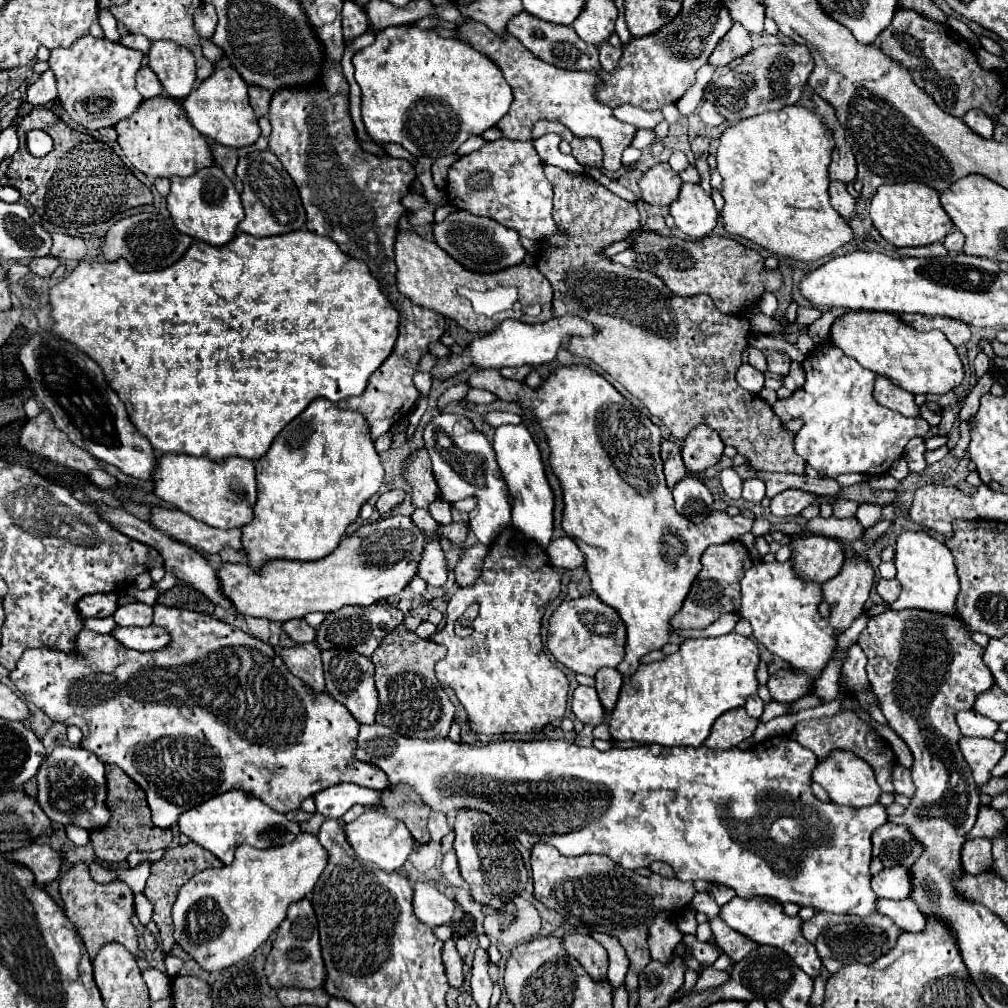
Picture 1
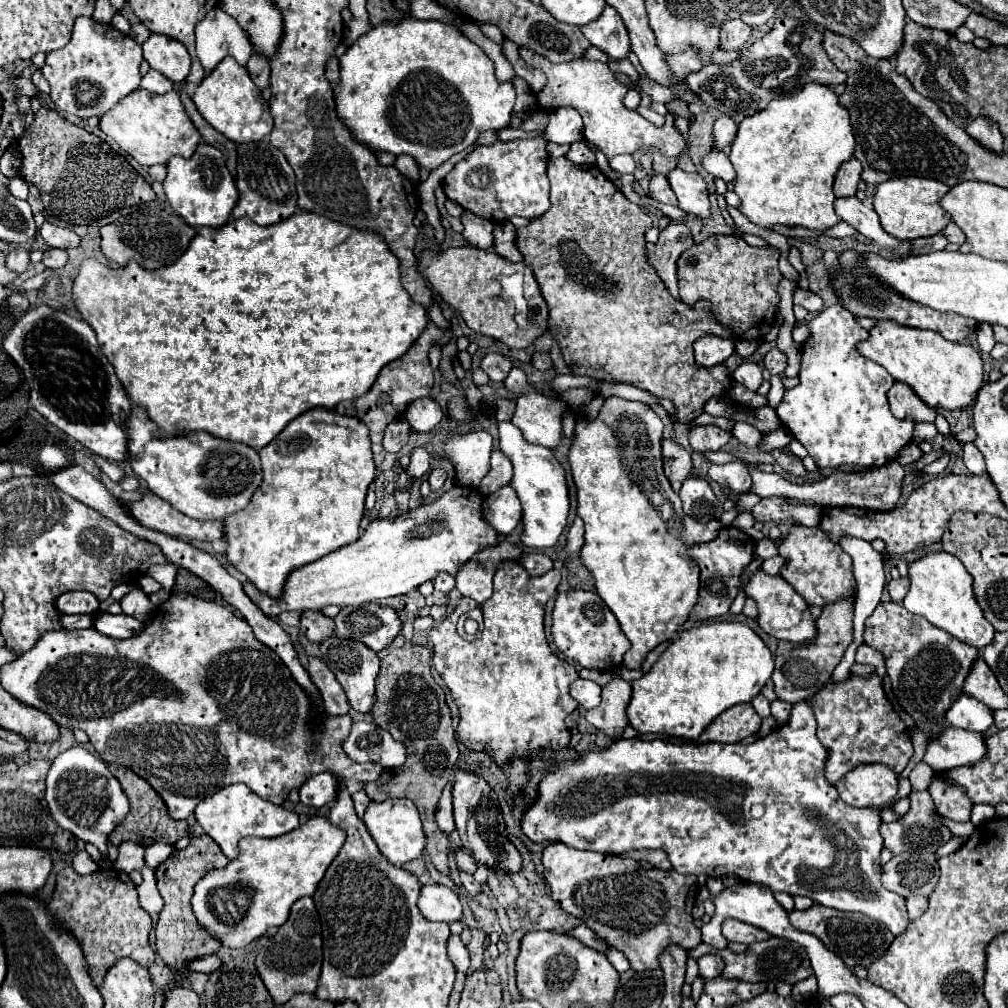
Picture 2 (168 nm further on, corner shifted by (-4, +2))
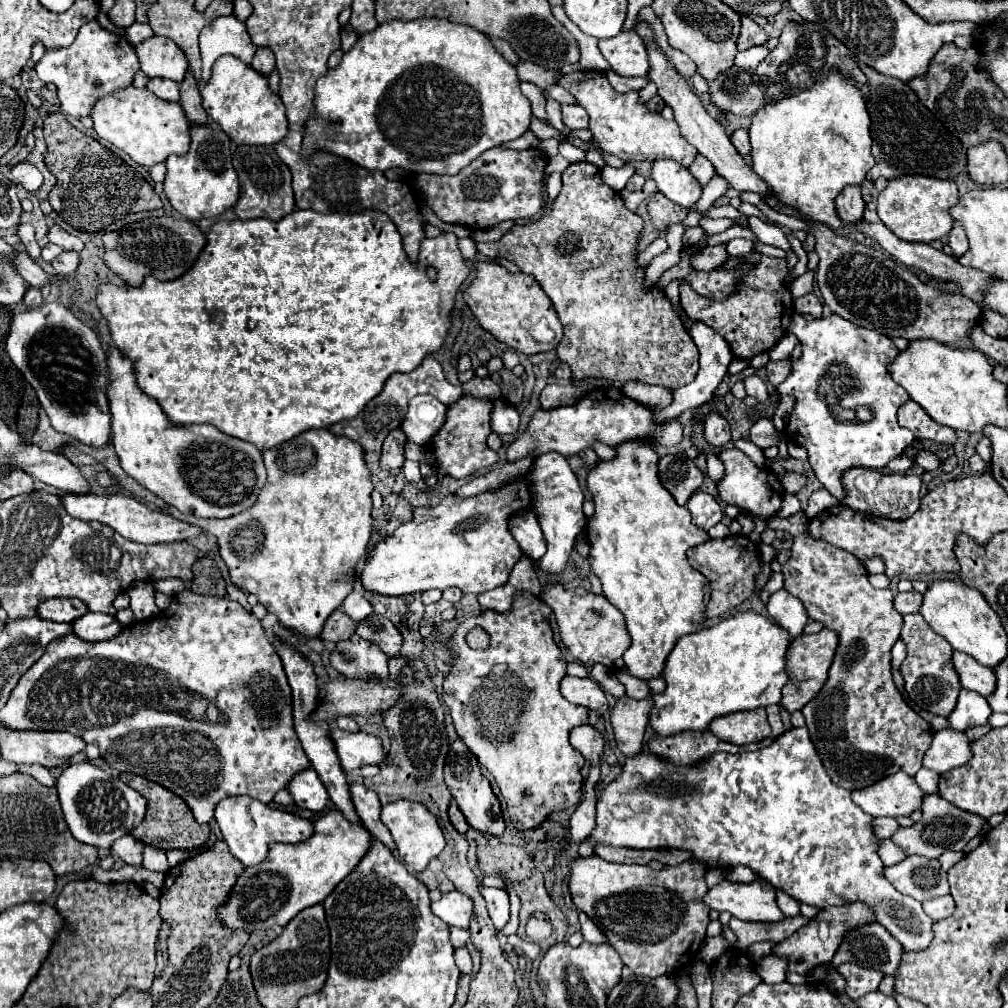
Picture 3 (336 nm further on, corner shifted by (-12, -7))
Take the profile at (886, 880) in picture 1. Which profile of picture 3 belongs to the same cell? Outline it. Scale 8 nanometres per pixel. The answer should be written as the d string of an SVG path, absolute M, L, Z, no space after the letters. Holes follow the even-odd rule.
M907 856L895 866L885 866L883 874L901 894L909 894L919 902L949 894L947 872L941 868L939 860Z

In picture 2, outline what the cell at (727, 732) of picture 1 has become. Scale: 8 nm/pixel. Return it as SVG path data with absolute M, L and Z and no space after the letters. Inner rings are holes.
M745 703L725 711L725 715L721 715L721 719L717 719L717 723L713 723L713 727L709 727L709 731L705 731L705 735L701 735L697 742L739 743L745 737L757 733L759 727L761 717L753 711L751 703Z

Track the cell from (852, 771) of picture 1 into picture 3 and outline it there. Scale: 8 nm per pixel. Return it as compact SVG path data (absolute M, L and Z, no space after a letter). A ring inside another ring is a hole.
M895 772L887 778L883 778L881 782L863 788L861 792L853 792L853 802L869 816L891 816L891 818L899 818L899 816L911 816L915 810L921 810L923 806L923 796L925 792L917 786L915 778L909 776L907 772Z

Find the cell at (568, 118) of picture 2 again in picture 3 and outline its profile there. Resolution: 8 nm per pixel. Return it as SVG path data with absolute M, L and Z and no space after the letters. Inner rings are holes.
M563 106L561 112L563 112L563 122L565 122L569 128L573 128L573 130L587 128L589 116L587 116L587 112L585 112L581 106Z

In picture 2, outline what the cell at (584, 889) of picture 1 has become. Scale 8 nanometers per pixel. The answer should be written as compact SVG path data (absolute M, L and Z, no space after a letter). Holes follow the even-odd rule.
M563 843L547 845L541 863L553 901L625 953L633 971L657 969L657 957L669 943L677 943L687 951L701 943L701 929L693 927L691 917L697 895L697 879L693 875L643 869L633 859L577 851Z

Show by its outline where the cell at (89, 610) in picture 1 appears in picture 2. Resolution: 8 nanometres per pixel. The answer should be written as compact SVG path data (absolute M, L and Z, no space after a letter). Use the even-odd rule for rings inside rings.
M71 591L57 599L57 609L61 613L95 613L99 609L99 599L89 591Z

